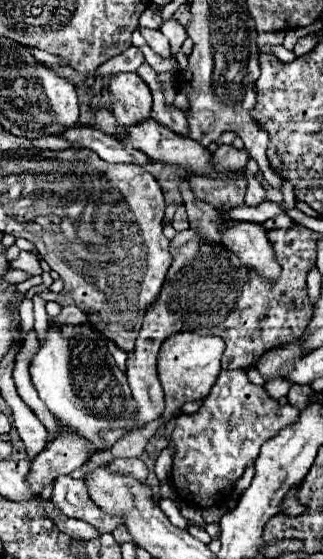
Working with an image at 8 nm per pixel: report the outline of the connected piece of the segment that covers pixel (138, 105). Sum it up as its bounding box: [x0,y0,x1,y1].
[107,73,153,125]

